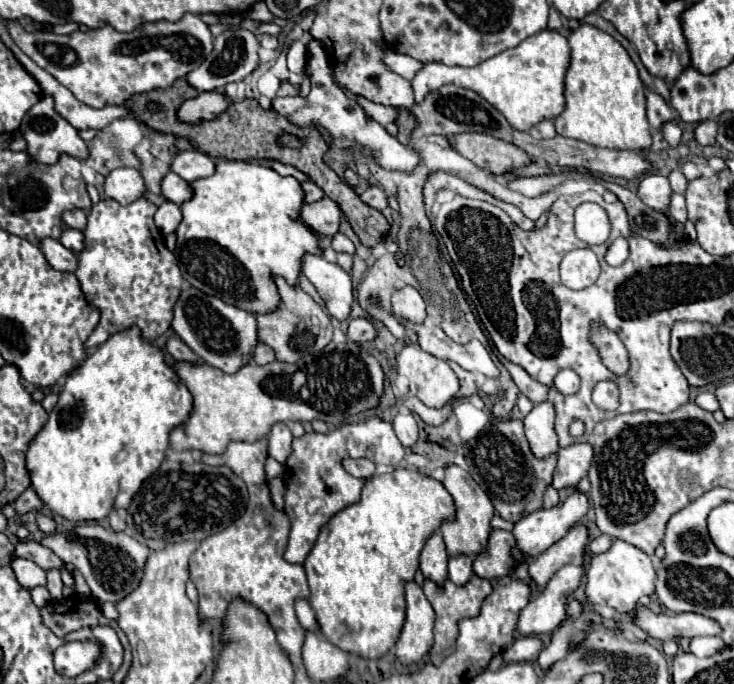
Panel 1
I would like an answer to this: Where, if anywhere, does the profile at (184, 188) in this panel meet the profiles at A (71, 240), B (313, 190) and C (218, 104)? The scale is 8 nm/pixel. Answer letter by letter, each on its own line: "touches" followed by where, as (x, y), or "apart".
A: apart
B: apart
C: apart

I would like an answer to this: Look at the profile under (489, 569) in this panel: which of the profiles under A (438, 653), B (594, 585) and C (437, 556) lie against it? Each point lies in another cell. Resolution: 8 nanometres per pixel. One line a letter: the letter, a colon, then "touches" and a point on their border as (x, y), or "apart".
A: touches (484, 578)
B: apart
C: apart

